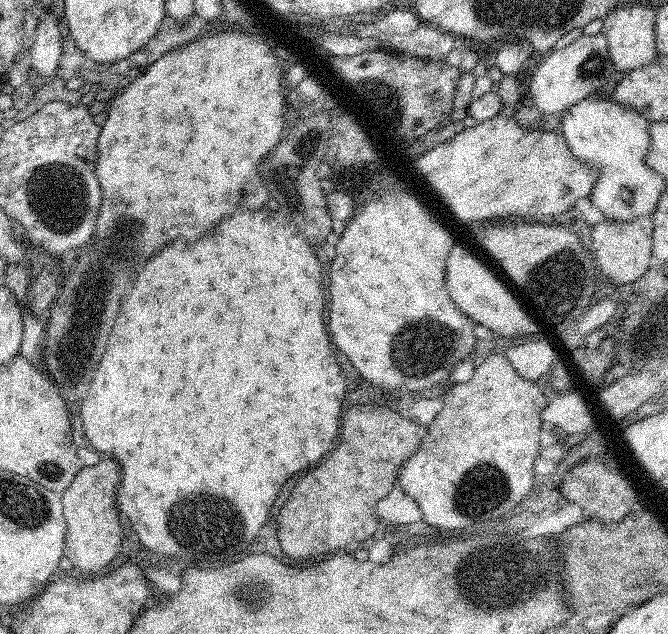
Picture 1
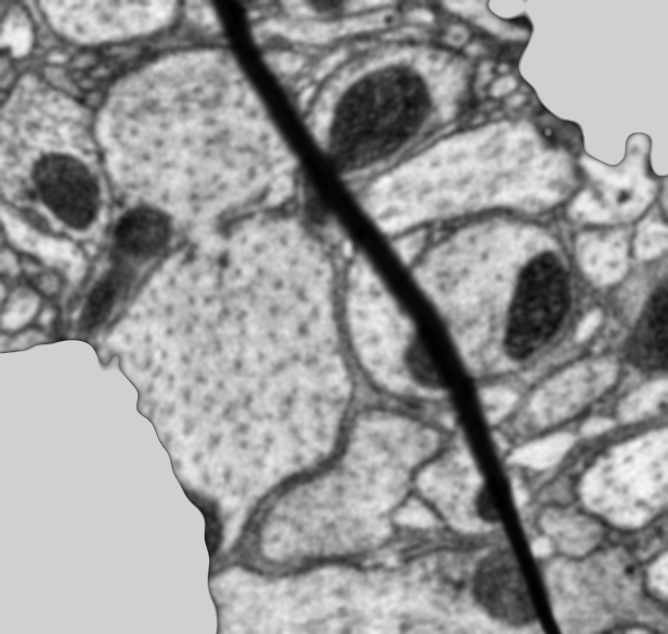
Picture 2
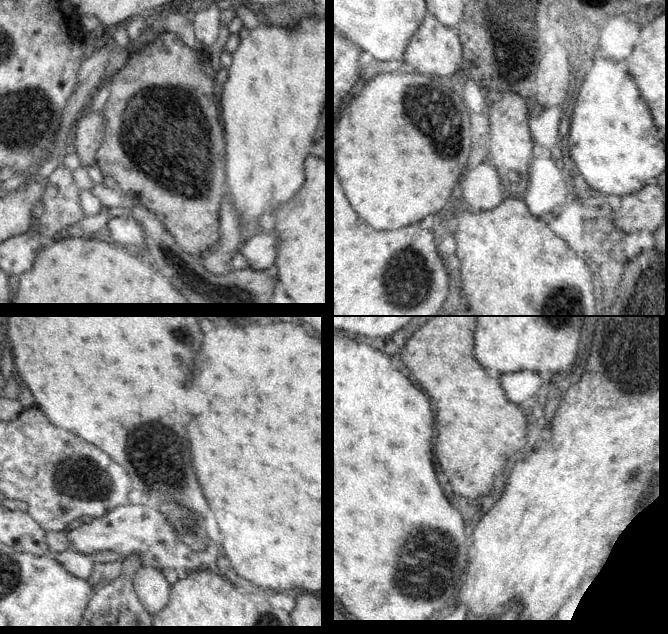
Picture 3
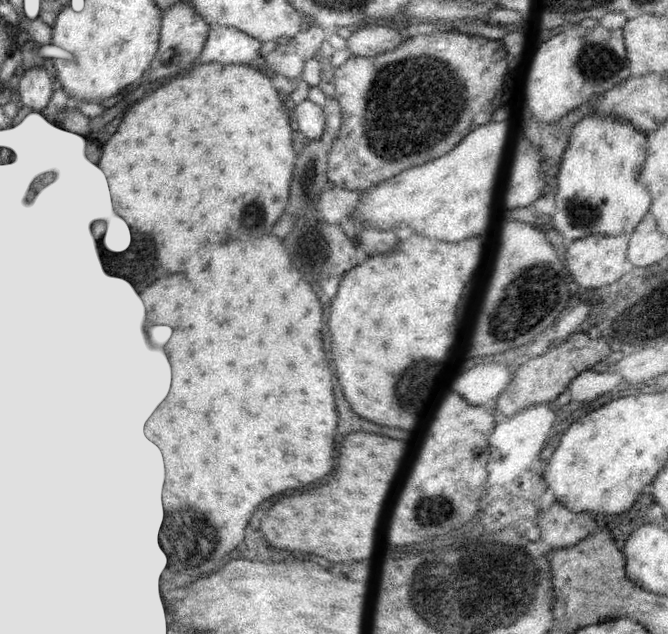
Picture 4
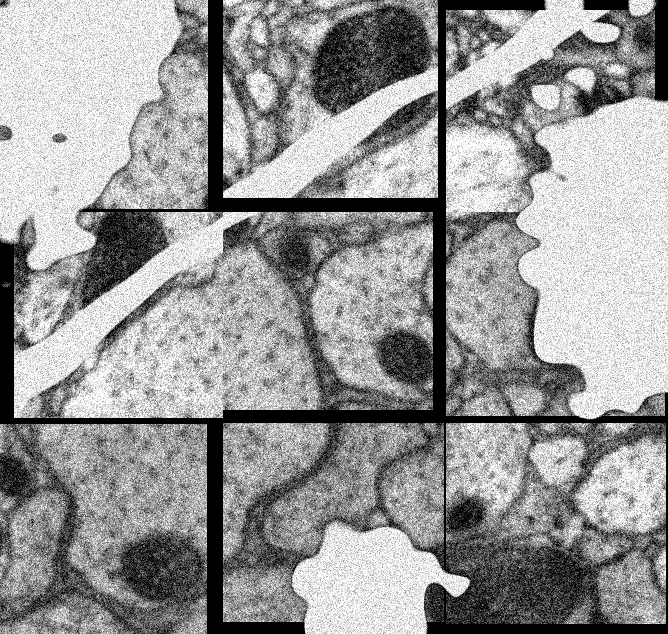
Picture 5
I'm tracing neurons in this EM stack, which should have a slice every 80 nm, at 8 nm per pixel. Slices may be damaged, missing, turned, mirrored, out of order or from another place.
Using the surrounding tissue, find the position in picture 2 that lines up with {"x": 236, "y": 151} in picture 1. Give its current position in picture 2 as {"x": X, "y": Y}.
{"x": 269, "y": 152}

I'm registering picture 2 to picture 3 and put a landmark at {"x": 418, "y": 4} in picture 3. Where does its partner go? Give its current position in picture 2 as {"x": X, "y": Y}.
{"x": 632, "y": 217}

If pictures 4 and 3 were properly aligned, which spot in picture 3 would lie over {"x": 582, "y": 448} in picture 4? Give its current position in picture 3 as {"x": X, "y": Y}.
{"x": 594, "y": 160}

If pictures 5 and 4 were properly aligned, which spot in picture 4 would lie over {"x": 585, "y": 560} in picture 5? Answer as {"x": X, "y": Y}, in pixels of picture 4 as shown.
{"x": 550, "y": 547}

